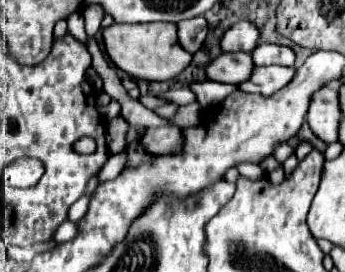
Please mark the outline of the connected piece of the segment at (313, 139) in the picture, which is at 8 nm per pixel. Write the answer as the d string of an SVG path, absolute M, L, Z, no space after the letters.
M304 122L301 129L297 133L296 136L297 141L309 141L313 148L316 148L317 150L321 151L321 153L324 153L326 150L327 144L317 138L311 131L309 125L307 122Z

